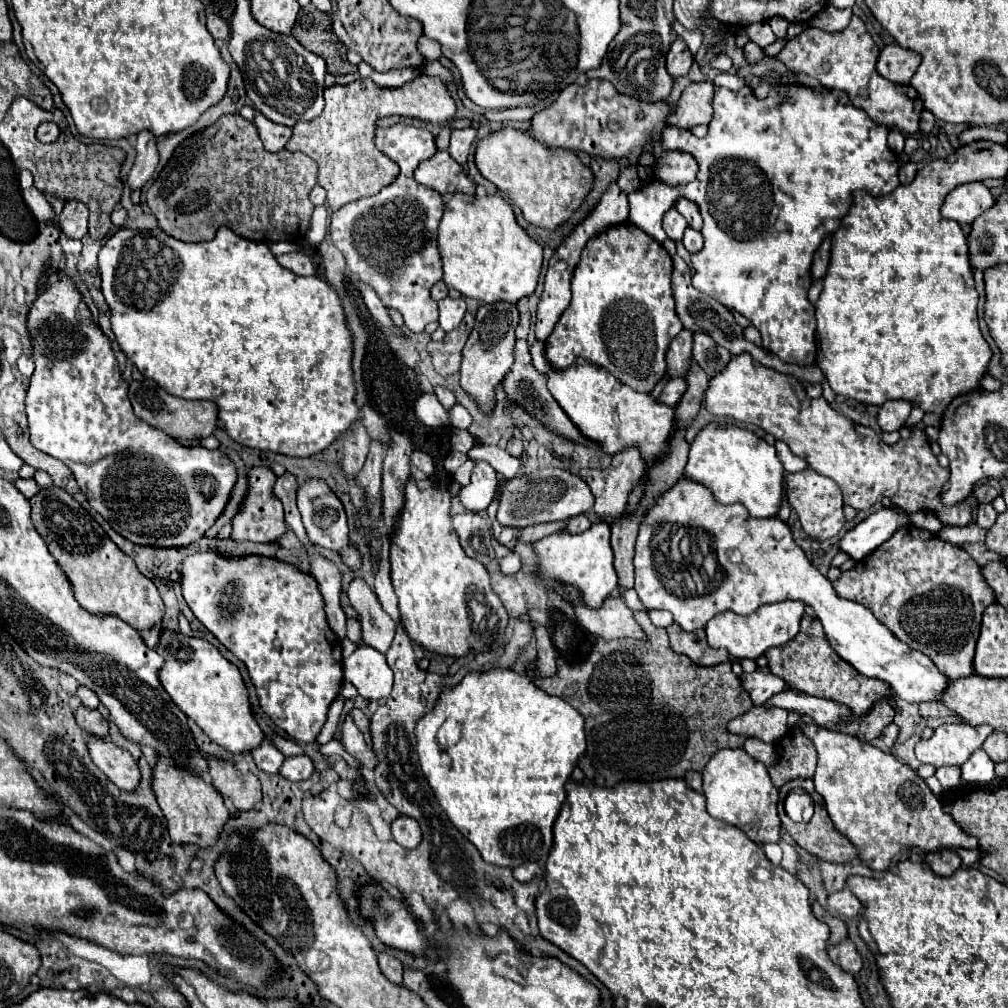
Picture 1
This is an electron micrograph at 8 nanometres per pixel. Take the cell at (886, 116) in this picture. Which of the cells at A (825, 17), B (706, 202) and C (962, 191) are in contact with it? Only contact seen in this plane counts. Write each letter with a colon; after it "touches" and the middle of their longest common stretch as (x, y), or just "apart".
A: touches (830, 32)
B: touches (859, 107)
C: apart

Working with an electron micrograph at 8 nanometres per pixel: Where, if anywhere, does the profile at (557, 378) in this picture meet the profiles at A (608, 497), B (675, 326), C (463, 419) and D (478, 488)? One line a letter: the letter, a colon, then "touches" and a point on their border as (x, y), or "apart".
A: touches (638, 449)
B: touches (606, 371)
C: apart
D: apart

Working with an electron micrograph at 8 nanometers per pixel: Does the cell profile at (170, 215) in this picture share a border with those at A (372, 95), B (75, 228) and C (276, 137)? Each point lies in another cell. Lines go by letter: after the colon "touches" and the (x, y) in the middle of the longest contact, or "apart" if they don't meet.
A: touches (308, 157)
B: apart
C: touches (262, 142)

